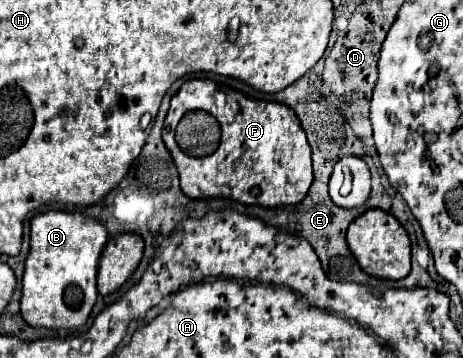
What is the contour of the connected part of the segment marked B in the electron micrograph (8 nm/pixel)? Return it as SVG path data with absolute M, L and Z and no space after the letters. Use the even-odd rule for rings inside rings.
M48 209L38 213L30 221L30 251L26 257L26 269L22 277L22 299L20 299L20 313L32 327L46 327L46 329L78 329L86 323L98 291L96 291L96 269L100 261L100 253L108 241L106 227L84 213L70 213L60 209Z

